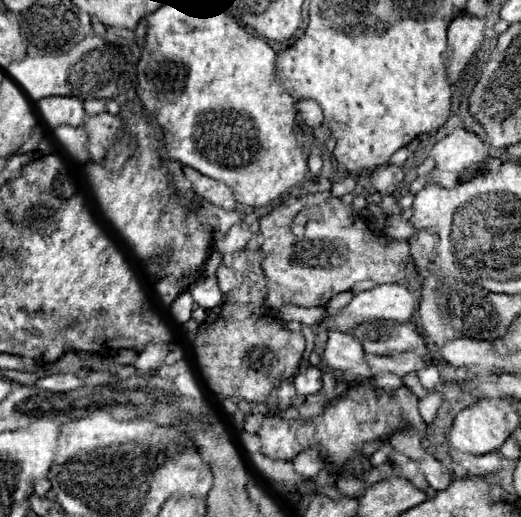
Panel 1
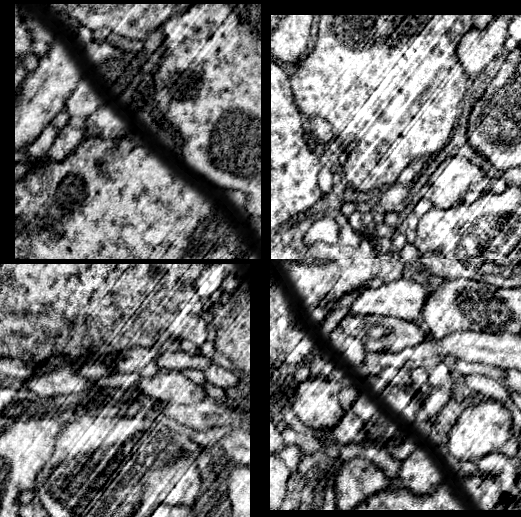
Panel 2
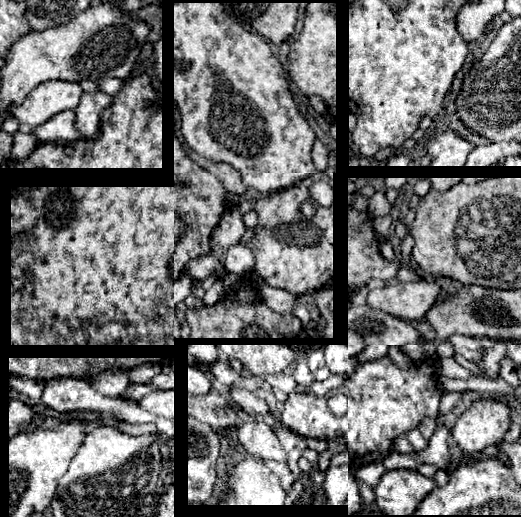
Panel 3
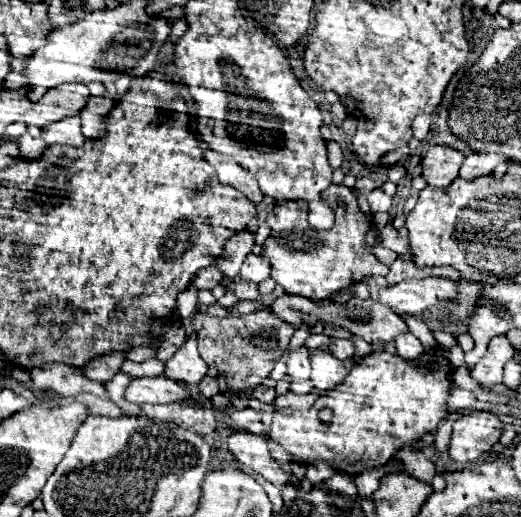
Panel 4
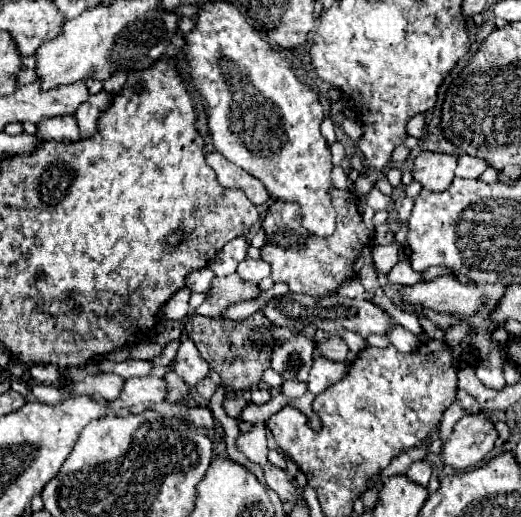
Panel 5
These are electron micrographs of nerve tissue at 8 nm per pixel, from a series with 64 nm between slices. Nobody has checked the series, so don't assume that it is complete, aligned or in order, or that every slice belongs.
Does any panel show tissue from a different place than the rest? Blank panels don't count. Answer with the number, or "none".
none

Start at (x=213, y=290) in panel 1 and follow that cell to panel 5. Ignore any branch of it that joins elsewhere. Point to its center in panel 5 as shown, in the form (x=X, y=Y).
(x=200, y=281)

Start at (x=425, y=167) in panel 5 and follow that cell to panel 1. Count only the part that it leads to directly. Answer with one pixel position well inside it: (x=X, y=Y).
(x=459, y=150)

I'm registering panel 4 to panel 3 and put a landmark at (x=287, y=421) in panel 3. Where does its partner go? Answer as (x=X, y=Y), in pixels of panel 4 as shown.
(x=273, y=433)

